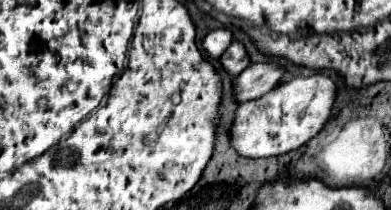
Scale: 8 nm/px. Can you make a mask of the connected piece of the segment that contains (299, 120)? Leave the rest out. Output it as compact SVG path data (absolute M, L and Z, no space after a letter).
M314 74L310 78L294 78L276 86L266 96L238 104L234 122L230 126L230 144L244 158L280 156L300 148L314 138L326 120L334 104L336 84L326 74Z

